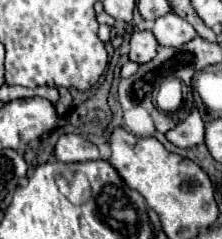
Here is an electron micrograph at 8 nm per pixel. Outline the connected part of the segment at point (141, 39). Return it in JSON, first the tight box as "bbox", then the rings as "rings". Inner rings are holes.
{"bbox":[129,30,157,64],"rings":[[[145,30],[145,32],[133,32],[131,34],[131,52],[129,52],[129,60],[137,62],[137,64],[145,64],[149,60],[153,60],[153,56],[157,54],[157,38],[153,36],[153,32]]]}

